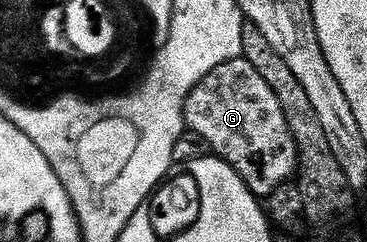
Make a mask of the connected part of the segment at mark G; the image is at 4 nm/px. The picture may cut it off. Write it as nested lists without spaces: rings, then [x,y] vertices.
[[[242,55],[226,63],[218,63],[218,67],[211,69],[188,92],[184,101],[184,124],[206,139],[215,156],[234,167],[242,183],[246,183],[246,187],[257,199],[267,199],[279,184],[289,180],[297,172],[296,144],[286,123],[286,115],[282,113],[282,103],[278,103],[278,95],[270,91],[266,79],[262,79],[262,75],[258,75],[258,71],[254,71],[254,67],[250,67],[250,63]]]

